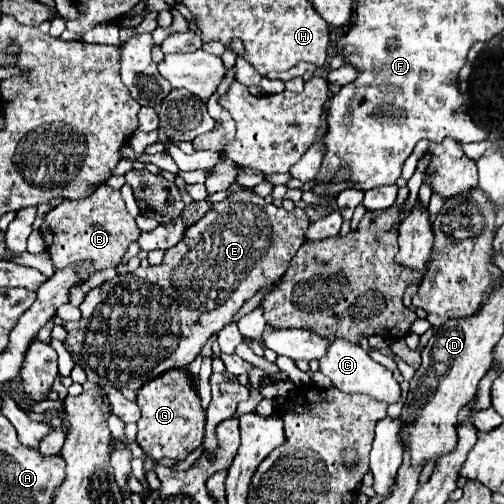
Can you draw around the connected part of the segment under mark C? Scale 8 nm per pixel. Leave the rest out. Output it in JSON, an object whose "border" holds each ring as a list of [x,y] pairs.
{"border":[[[335,338],[331,340],[331,346],[329,346],[329,352],[319,360],[319,370],[333,382],[335,388],[339,388],[341,392],[357,392],[357,394],[369,394],[377,400],[383,400],[387,404],[393,404],[401,398],[401,388],[399,384],[395,382],[393,374],[377,364],[375,360],[371,360],[371,356],[359,346],[359,344],[353,344],[345,338]]]}

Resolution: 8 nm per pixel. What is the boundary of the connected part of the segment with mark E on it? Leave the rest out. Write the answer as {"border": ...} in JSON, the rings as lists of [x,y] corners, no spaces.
{"border":[[[233,184],[231,190],[233,194],[225,202],[213,204],[207,216],[191,226],[175,248],[165,252],[165,260],[159,266],[149,266],[149,284],[143,274],[131,274],[129,284],[113,286],[105,282],[99,286],[103,294],[99,288],[93,288],[85,296],[79,306],[81,320],[63,324],[67,330],[63,346],[73,356],[75,364],[85,370],[87,380],[103,388],[129,388],[137,392],[145,382],[173,368],[187,368],[213,332],[225,328],[233,314],[257,290],[275,284],[287,272],[297,248],[305,242],[305,228],[309,226],[307,214],[303,210],[287,212],[285,208],[277,208],[239,184]]]}

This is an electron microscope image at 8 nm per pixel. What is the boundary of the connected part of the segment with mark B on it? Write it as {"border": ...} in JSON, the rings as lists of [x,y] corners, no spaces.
{"border":[[[101,184],[101,188],[97,188],[85,200],[67,200],[47,212],[41,224],[41,234],[55,270],[91,262],[93,270],[101,272],[115,268],[121,262],[127,246],[139,238],[141,230],[137,228],[135,218],[127,212],[121,192],[109,188],[107,184]]]}

